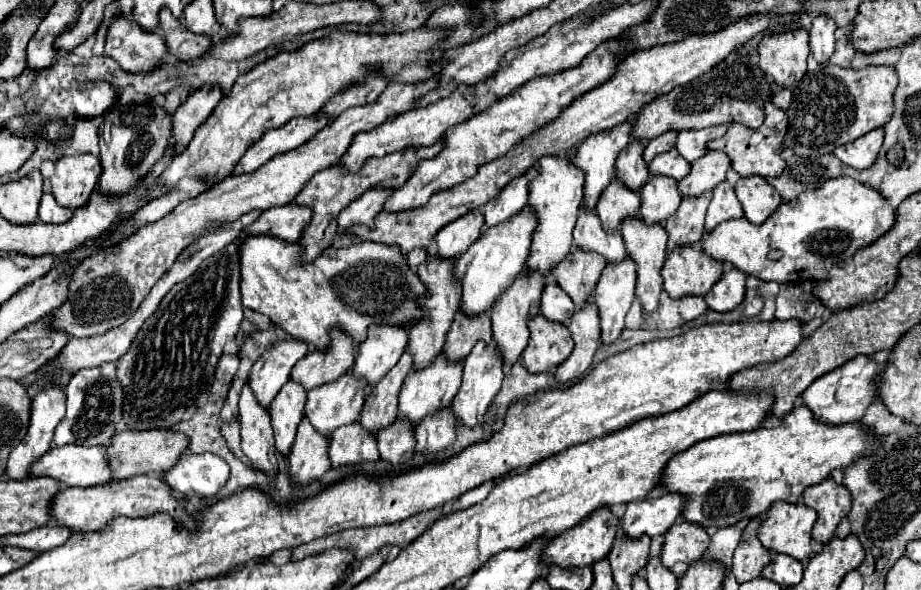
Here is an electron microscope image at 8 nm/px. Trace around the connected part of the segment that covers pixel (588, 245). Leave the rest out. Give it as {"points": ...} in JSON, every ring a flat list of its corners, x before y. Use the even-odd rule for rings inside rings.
{"points":[[579,210,577,226,575,226,575,246,585,252,597,252,605,258,607,264,617,264,627,258,625,244,619,232,607,234,601,228,601,222,595,212]]}

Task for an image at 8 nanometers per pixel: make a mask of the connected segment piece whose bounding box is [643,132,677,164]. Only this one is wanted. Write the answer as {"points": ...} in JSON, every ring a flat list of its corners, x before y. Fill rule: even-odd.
{"points":[[665,132,665,134,649,140,647,146,645,146,645,150,643,150,645,162,649,164,657,154,663,154,663,152,671,150,675,146,675,136,677,136,677,132]]}

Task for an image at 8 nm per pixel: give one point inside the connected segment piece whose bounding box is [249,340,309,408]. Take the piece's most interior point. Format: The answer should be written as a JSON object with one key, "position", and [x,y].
{"position":[272,371]}

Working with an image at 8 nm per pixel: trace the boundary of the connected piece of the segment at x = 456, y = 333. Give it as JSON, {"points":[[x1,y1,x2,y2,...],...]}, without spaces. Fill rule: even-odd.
{"points":[[465,314,455,316,455,322,449,330,443,356,449,362,461,362,469,356,471,348,479,342,491,342,491,320,489,314,481,314,479,318,467,318]]}

